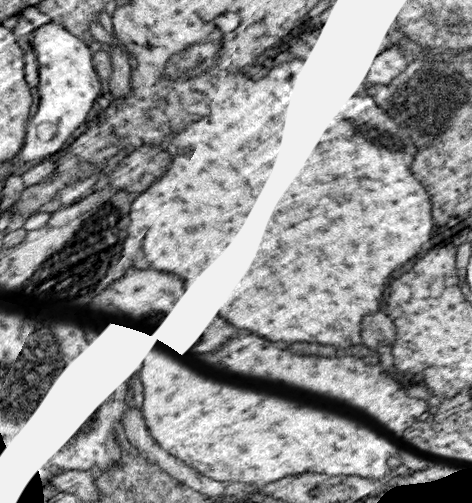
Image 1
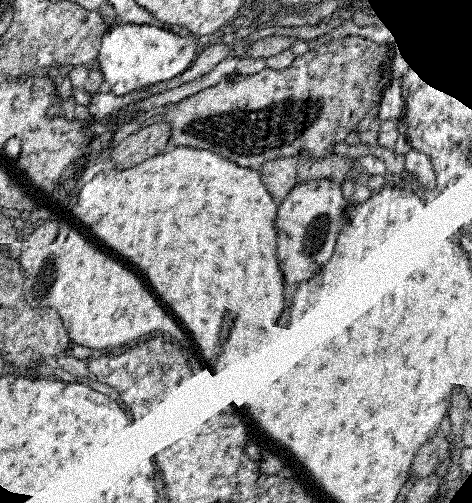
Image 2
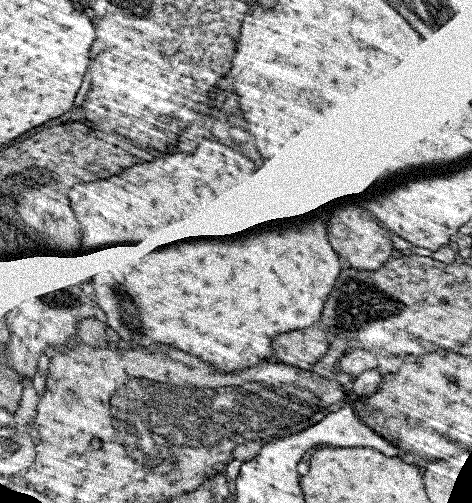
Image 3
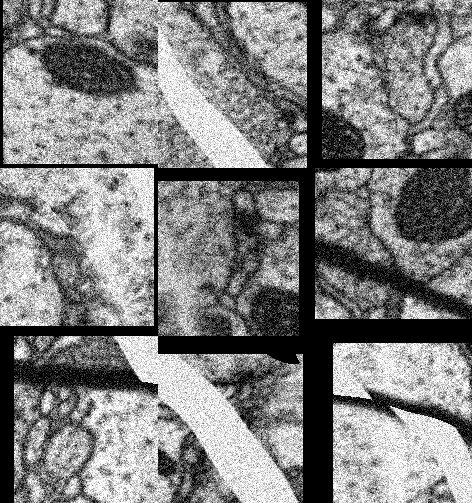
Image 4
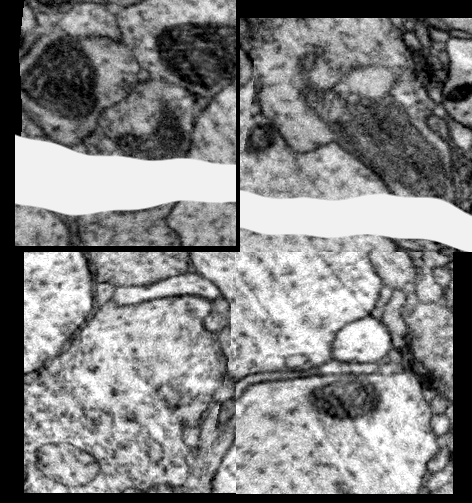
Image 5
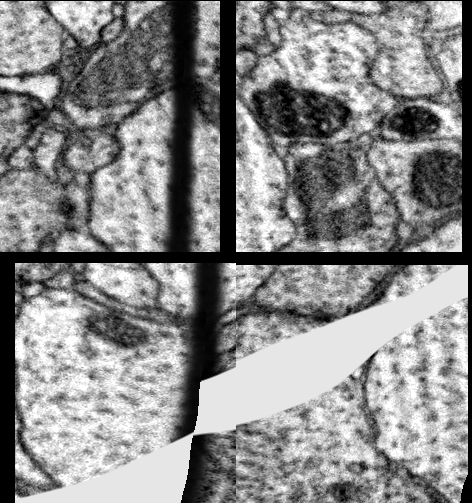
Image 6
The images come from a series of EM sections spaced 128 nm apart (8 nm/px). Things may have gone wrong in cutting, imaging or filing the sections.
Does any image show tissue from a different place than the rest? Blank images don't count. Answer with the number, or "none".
none

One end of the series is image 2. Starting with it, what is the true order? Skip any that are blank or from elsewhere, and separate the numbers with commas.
2, 1, 3, 6, 5, 4

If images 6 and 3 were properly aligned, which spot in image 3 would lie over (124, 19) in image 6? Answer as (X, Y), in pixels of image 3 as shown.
(243, 460)

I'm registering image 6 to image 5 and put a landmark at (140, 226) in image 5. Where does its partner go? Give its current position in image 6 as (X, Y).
(309, 246)

